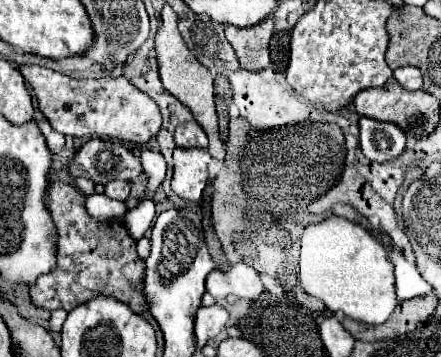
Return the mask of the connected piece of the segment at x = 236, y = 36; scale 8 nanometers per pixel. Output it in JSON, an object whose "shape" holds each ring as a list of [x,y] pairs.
{"shape":[[[273,17],[259,21],[259,25],[247,29],[235,29],[233,25],[225,25],[225,37],[233,45],[239,63],[243,69],[259,71],[271,63],[269,43],[275,33]]]}

